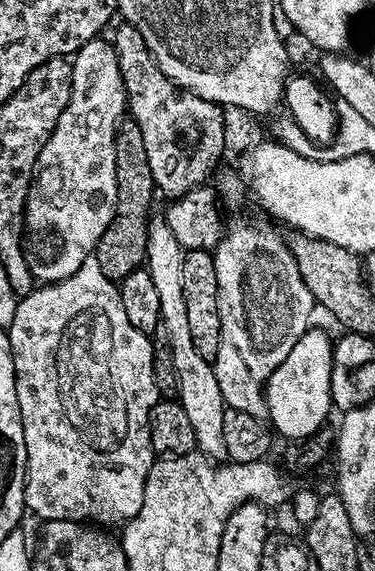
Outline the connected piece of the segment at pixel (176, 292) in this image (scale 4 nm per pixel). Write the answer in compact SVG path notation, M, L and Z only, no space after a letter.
M157 215L150 220L147 235L145 265L155 283L155 292L159 295L161 324L167 327L171 339L171 355L177 372L177 395L183 411L187 411L191 428L195 430L197 449L206 457L221 463L226 460L223 447L223 415L227 408L223 395L219 391L219 379L215 379L212 364L199 351L195 351L195 342L191 340L191 326L187 324L187 302L183 299L183 259L186 251L179 240L171 233L164 216Z

